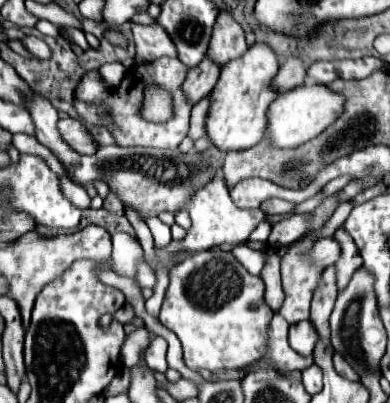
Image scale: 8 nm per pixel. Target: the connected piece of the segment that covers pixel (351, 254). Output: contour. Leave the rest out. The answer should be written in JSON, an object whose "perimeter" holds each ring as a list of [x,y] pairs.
{"perimeter":[[[337,229],[333,239],[341,245],[341,257],[335,263],[335,275],[337,275],[337,289],[343,291],[343,287],[347,287],[347,283],[351,281],[351,275],[361,267],[363,259],[357,253],[355,243],[351,241],[351,237],[347,237],[343,229]]]}

